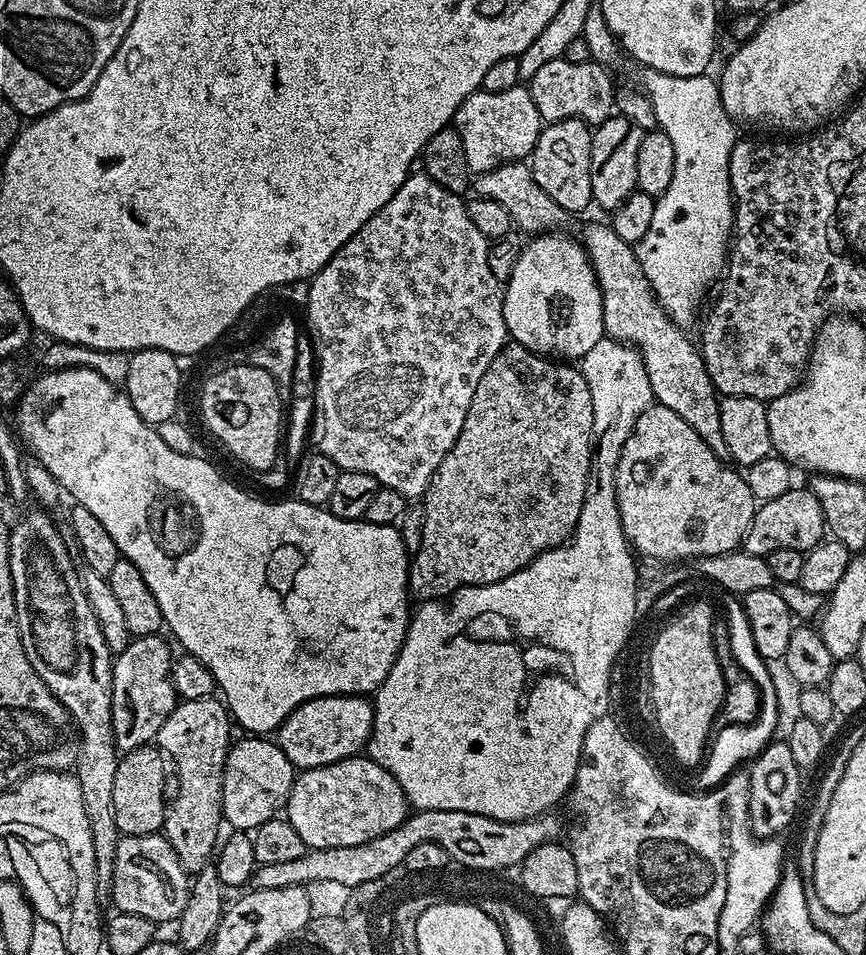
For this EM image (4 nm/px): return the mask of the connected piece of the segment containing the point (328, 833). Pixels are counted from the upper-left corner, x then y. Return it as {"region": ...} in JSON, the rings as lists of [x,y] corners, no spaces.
{"region":[[[367,754],[351,756],[342,762],[334,762],[330,766],[303,769],[297,775],[294,786],[290,790],[286,819],[294,830],[298,830],[302,842],[309,848],[329,848],[330,846],[362,846],[362,842],[370,842],[382,834],[398,827],[410,814],[410,805],[402,786],[390,774],[390,770],[382,770],[378,762],[374,762]]]}

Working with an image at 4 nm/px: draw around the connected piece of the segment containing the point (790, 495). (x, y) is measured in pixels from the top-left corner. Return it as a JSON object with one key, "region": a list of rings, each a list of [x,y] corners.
{"region":[[[794,486],[778,498],[763,501],[744,535],[743,551],[767,558],[774,550],[798,550],[805,553],[825,539],[824,511],[811,487]]]}

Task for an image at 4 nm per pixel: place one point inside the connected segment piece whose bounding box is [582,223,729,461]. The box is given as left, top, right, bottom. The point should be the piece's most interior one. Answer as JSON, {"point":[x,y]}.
{"point":[632,314]}

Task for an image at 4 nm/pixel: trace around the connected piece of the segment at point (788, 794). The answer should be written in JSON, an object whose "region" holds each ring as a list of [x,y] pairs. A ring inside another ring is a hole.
{"region":[[[776,738],[756,755],[756,759],[747,765],[749,774],[749,816],[747,825],[753,835],[761,838],[779,837],[792,824],[796,811],[800,808],[800,795],[804,784],[800,781],[802,769],[794,762],[790,754],[787,739]]]}

